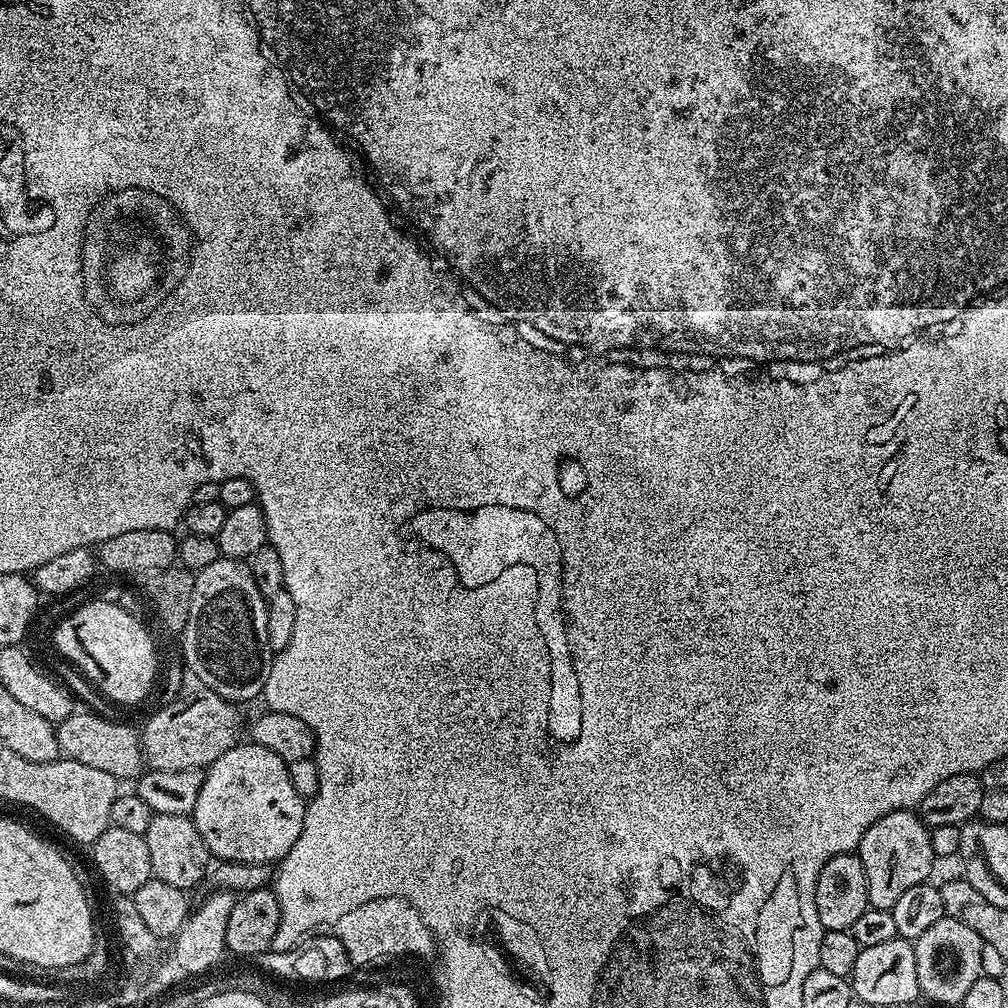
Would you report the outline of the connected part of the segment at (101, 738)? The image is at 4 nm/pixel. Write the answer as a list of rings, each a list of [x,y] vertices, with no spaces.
[[[91,710],[73,712],[70,718],[55,725],[61,753],[69,760],[82,762],[84,768],[94,766],[94,770],[106,770],[106,774],[114,774],[117,782],[139,777],[146,764],[140,732],[128,724],[120,723],[119,719],[108,719]]]

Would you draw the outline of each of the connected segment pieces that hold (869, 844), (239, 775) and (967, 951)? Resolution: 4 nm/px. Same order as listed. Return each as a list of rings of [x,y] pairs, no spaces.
[[[906,808],[875,820],[870,830],[862,834],[858,855],[866,870],[869,905],[889,910],[906,894],[906,890],[910,890],[910,886],[923,884],[931,877],[928,875],[932,872],[932,863],[938,860],[930,846],[928,825],[915,811]]]
[[[251,742],[235,744],[230,750],[226,750],[226,754],[222,754],[222,758],[208,765],[198,802],[190,815],[196,823],[198,834],[202,834],[202,842],[206,842],[209,853],[217,861],[233,860],[243,864],[272,866],[283,860],[286,854],[290,854],[294,842],[298,842],[298,834],[302,834],[304,829],[306,801],[298,794],[298,790],[294,790],[288,765],[289,761],[278,758],[274,750],[266,750],[266,746]]]
[[[946,915],[934,922],[934,926],[930,926],[930,930],[926,930],[926,934],[922,934],[914,942],[923,999],[933,1000],[936,1004],[958,1006],[962,998],[966,998],[970,985],[978,982],[978,978],[983,975],[983,944],[984,939],[974,934],[974,930],[966,926],[966,922],[958,922],[954,917]]]

